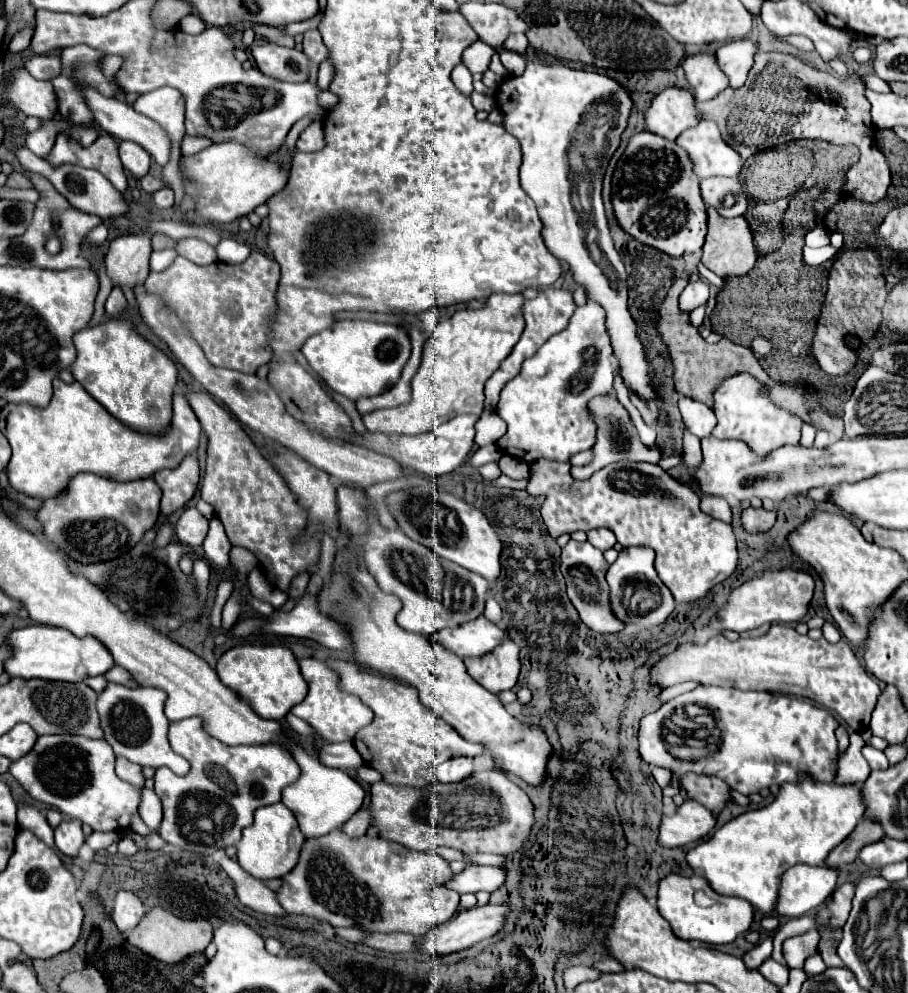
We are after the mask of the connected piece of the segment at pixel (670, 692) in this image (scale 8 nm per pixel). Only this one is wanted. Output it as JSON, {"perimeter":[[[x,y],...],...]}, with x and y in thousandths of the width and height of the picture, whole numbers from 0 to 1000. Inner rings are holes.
{"perimeter":[[[754,687],[754,688],[744,689],[730,694],[726,702],[729,707],[735,707],[736,705],[741,704],[747,700],[763,695],[768,691],[769,689],[765,689],[765,687]]]}

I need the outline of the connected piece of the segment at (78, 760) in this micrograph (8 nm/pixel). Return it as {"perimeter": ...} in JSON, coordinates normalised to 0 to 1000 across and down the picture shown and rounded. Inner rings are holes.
{"perimeter":[[[53,740],[42,742],[40,750],[33,758],[11,770],[11,778],[15,784],[29,795],[29,799],[37,805],[48,809],[55,815],[66,817],[73,825],[86,825],[99,831],[104,837],[132,837],[145,831],[145,823],[152,819],[156,795],[148,793],[139,787],[132,787],[126,780],[126,756],[123,752],[117,754],[117,746],[104,746],[95,742],[79,742],[79,740]]]}

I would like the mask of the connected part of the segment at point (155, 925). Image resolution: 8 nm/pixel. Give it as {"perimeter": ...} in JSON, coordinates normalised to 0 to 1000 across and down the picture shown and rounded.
{"perimeter":[[[176,913],[163,917],[156,923],[156,927],[152,930],[152,934],[145,936],[145,940],[141,942],[141,950],[145,954],[154,956],[156,960],[161,960],[167,966],[183,970],[183,972],[192,972],[207,962],[222,960],[231,948],[233,948],[233,932],[229,932],[229,927],[225,927],[225,925],[222,927],[203,927]]]}

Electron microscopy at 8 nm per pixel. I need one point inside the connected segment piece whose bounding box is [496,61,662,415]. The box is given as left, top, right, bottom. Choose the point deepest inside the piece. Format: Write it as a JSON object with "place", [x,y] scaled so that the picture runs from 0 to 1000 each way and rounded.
{"place":[627,123]}

